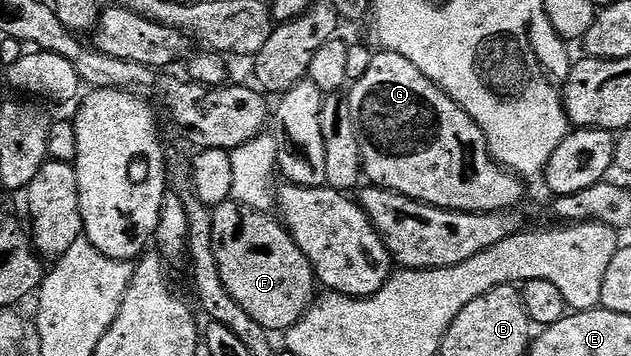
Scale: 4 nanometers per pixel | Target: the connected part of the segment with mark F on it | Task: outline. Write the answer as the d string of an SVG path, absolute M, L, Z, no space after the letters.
M235 201L219 204L212 211L213 255L230 297L267 332L283 333L313 302L314 276L312 266L287 230L279 222L264 219Z

